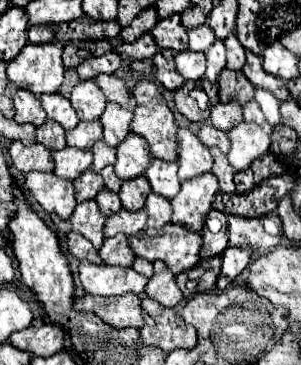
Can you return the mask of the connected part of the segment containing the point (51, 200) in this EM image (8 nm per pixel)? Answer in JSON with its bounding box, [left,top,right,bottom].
[26,173,78,219]

